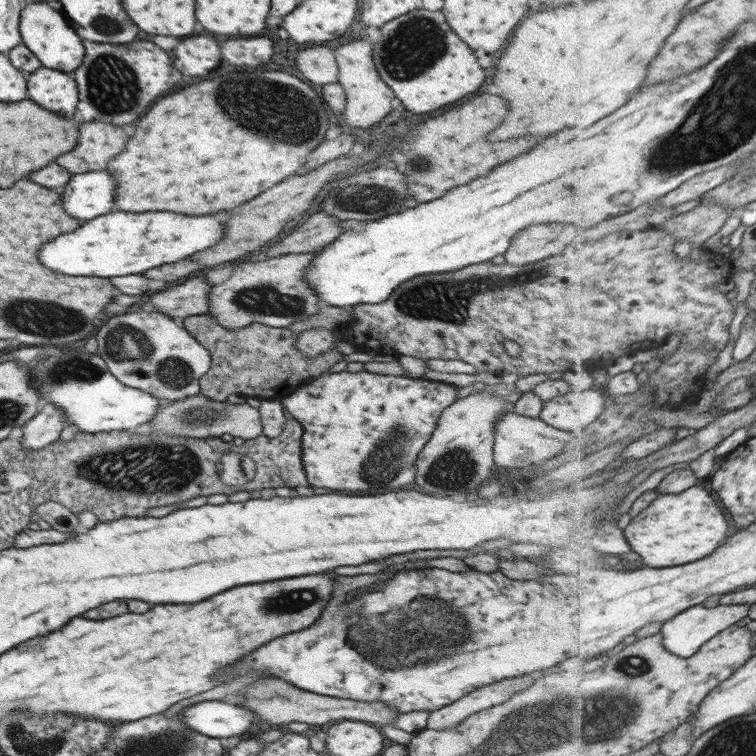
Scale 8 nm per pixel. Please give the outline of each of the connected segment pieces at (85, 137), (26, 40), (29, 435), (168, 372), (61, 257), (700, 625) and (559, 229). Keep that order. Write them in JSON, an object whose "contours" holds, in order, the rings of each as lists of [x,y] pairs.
{"contours":[[[[79,120],[79,137],[75,147],[55,158],[55,164],[65,168],[69,174],[101,171],[115,154],[121,152],[125,140],[127,134],[120,126]]],[[[43,2],[27,4],[19,15],[18,31],[22,43],[41,62],[42,68],[57,70],[71,75],[83,60],[84,48],[81,38],[73,32],[73,28],[69,25],[61,9],[55,6],[49,8]]],[[[55,402],[46,403],[21,426],[20,450],[33,453],[57,442],[64,426],[64,417],[61,410],[55,408]]],[[[141,310],[120,315],[108,315],[107,322],[97,330],[95,339],[97,354],[104,360],[107,370],[123,385],[147,392],[163,402],[172,402],[201,392],[198,378],[210,368],[211,356],[183,327],[178,327],[172,318],[161,312]]],[[[109,212],[83,221],[73,232],[47,240],[37,250],[37,260],[59,274],[67,276],[127,276],[147,268],[177,262],[193,252],[213,246],[221,238],[219,216],[181,216],[171,212],[127,214]]],[[[699,604],[687,608],[685,612],[678,614],[677,617],[671,618],[671,620],[662,625],[660,633],[663,634],[663,644],[673,654],[689,658],[697,654],[700,648],[706,642],[709,642],[710,638],[717,636],[717,634],[729,628],[729,626],[737,624],[739,620],[747,618],[751,605],[753,604],[731,604],[729,606],[720,604],[715,608],[705,608],[705,606]]],[[[535,224],[525,230],[519,230],[513,235],[509,247],[502,254],[504,263],[519,266],[556,255],[563,250],[563,246],[567,246],[573,240],[573,234],[577,234],[577,228],[573,228],[571,224]]]]}

